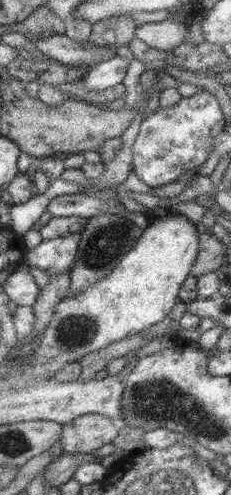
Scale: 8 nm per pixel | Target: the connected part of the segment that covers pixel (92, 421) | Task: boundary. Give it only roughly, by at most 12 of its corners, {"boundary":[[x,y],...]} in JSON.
{"boundary":[[100,414],[61,424],[64,452],[89,453],[111,443],[119,424]]}

